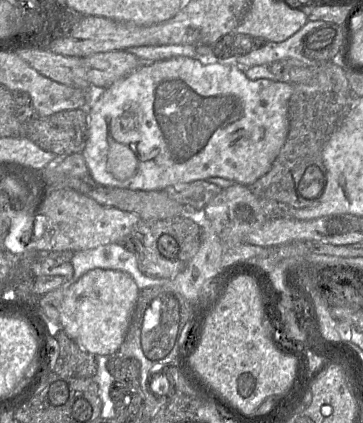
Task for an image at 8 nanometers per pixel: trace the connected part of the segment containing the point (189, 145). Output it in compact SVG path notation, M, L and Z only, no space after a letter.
M173 57L156 61L133 71L109 87L98 91L95 100L88 106L88 138L82 151L93 180L104 186L131 190L161 191L177 183L207 180L222 177L246 186L264 176L271 169L289 133L289 100L294 86L288 82L268 79L249 79L238 64L220 62L204 64L197 58Z

